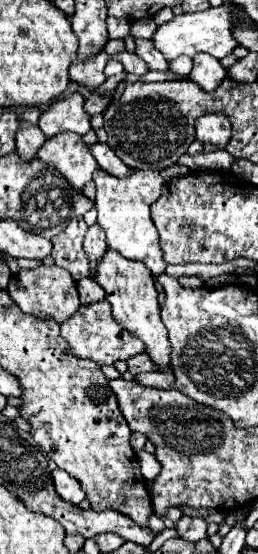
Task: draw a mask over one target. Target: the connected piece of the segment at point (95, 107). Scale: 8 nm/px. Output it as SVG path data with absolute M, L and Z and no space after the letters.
M92 93L92 95L86 99L84 109L86 109L86 113L88 113L90 117L94 117L94 115L98 115L98 113L104 113L104 109L106 109L108 103L110 103L110 97L102 97L102 95L98 95L98 93Z

